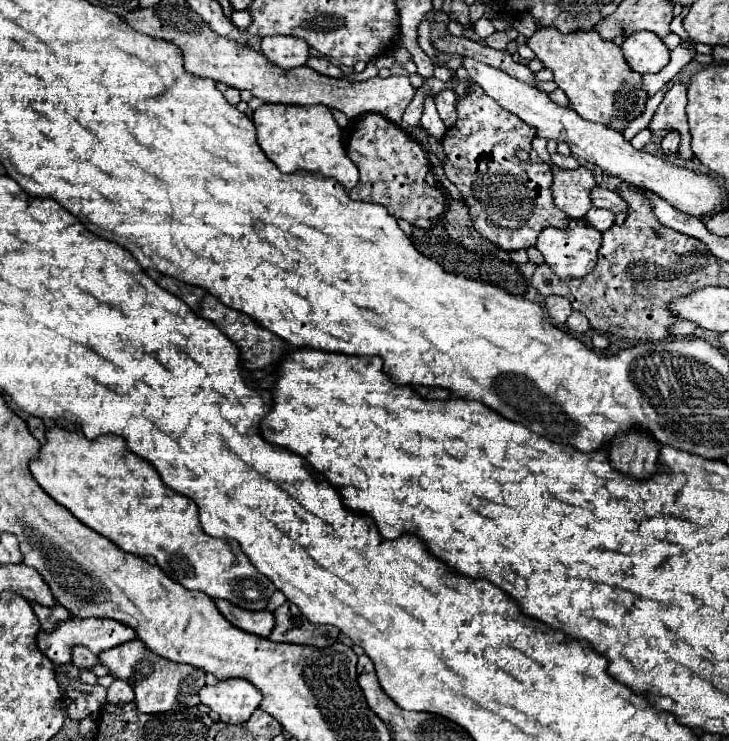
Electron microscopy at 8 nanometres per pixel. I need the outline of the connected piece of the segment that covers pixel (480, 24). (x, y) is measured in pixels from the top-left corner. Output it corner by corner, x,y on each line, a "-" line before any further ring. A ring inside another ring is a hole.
482,16
476,24
474,24
474,32
480,36
480,40
486,40
490,34
494,34
494,26
492,20
488,20
486,16

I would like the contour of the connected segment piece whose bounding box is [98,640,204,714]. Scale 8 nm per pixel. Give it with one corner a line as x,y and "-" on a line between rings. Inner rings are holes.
140,640
124,642
120,646
104,650
102,654
98,654
98,658
110,670
112,676
118,676
120,680
132,684
136,694
136,706
140,712
162,714
178,710
180,702
182,708
194,708
200,704
198,690
204,686
204,672
188,664
176,664
166,658
160,658
154,652
150,652

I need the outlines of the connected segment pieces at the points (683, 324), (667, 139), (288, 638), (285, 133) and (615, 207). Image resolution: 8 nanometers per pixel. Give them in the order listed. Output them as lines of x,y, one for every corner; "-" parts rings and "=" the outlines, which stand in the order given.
679,320
674,326
670,327
670,335
685,337
693,334
697,328
698,326
692,321
=
668,132
666,136
664,136
664,140
662,140
662,150
666,152
666,154
674,154
674,156
678,156
678,144
680,144
680,136
678,136
678,132
=
284,602
274,610
276,626
270,634
274,642
290,642
290,644
308,644
308,646
330,646
338,638
338,630
334,626
312,624
308,622
300,610
292,602
=
262,104
254,110
254,126
258,132
258,144
262,152
286,174
296,170
318,172
338,180
346,190
352,190
358,182
358,170
346,156
342,144
342,132
334,122
328,106
286,106
286,104
=
596,186
596,188
590,192
590,198
592,198
592,204
594,204
594,206
606,208
606,210
610,210
610,212
614,212
614,214
620,214
620,212
628,214
628,212
630,212
626,200
624,200
618,192
612,192
612,190
606,190
606,188

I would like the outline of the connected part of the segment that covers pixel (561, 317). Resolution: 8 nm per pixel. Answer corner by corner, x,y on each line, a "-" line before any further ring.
548,296
546,298
546,310
548,310
548,316
552,318
552,322
558,326
564,326
568,316
572,314
570,302
562,296

